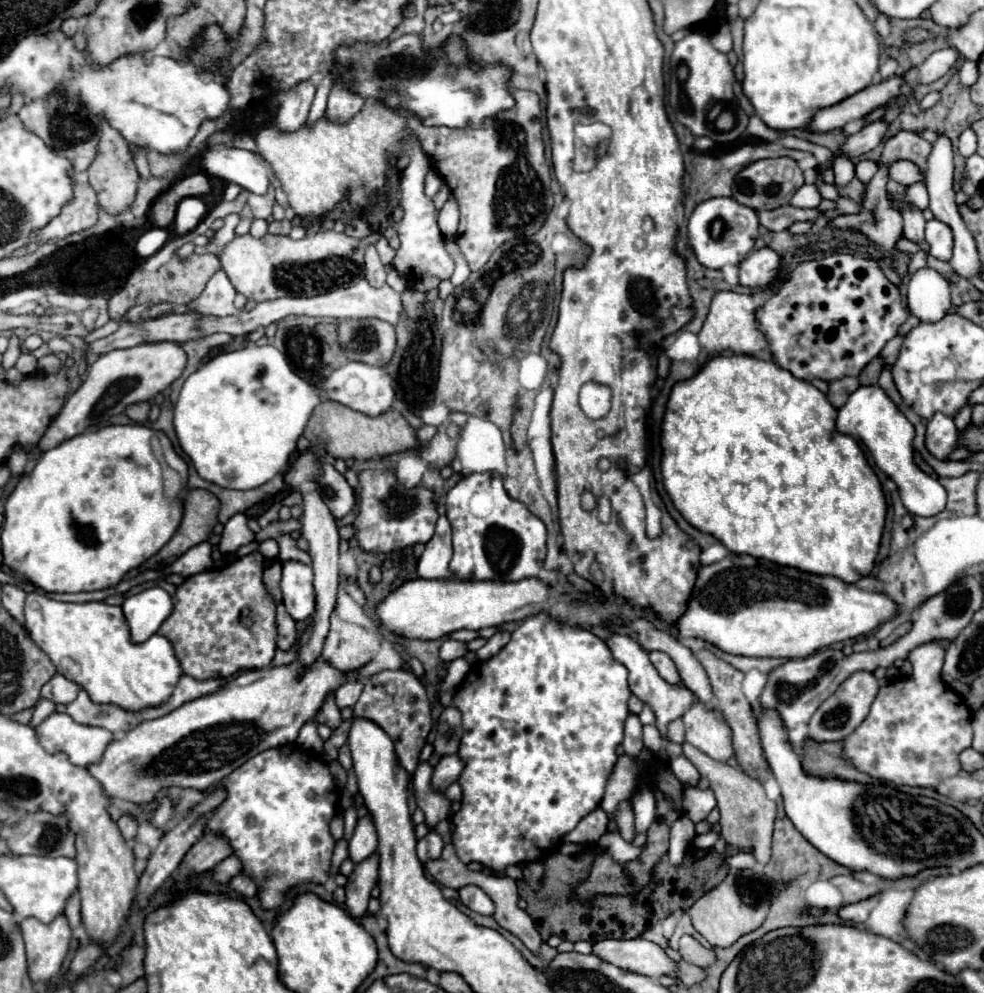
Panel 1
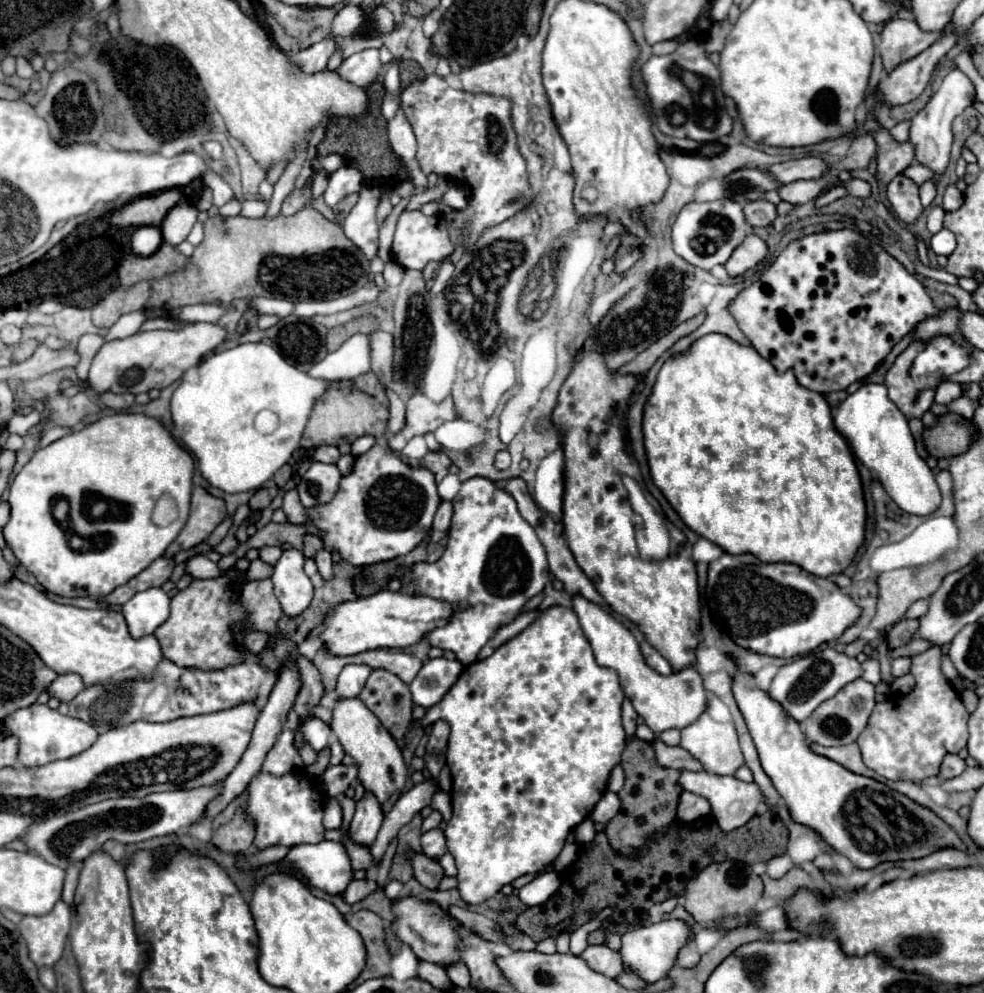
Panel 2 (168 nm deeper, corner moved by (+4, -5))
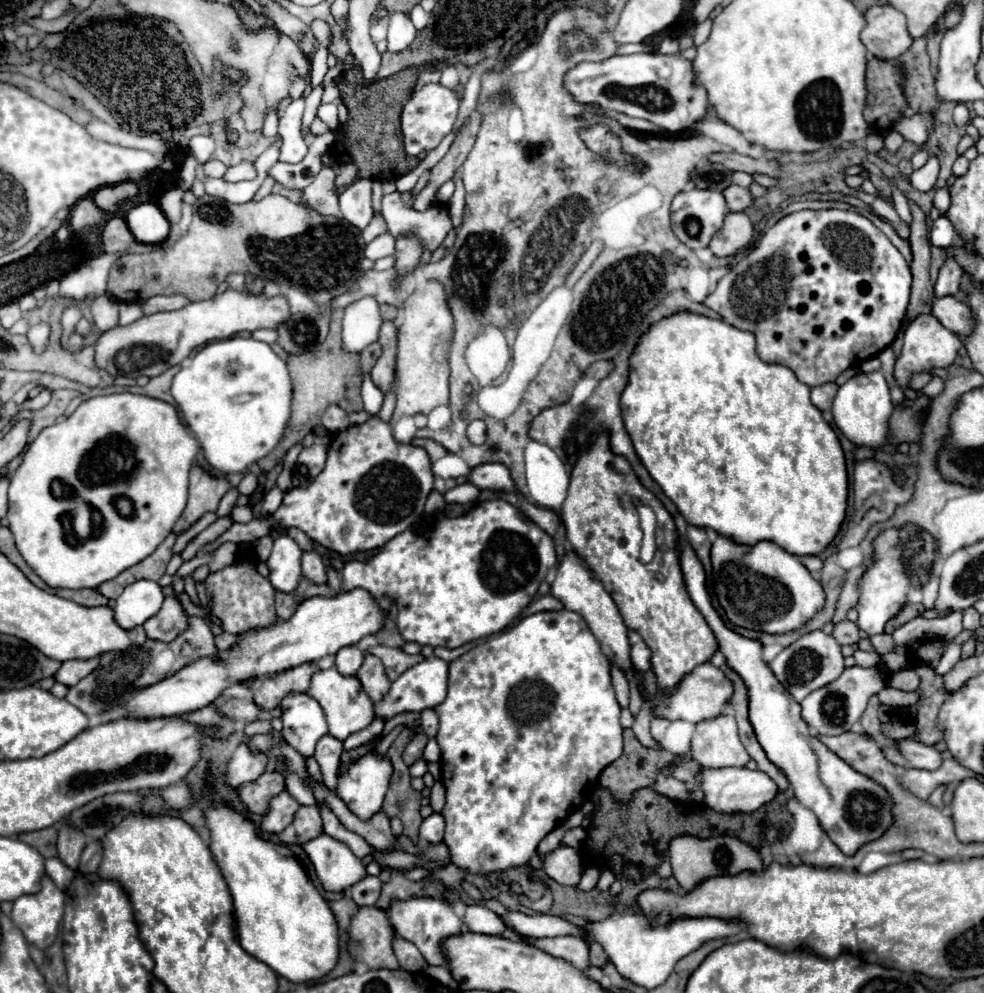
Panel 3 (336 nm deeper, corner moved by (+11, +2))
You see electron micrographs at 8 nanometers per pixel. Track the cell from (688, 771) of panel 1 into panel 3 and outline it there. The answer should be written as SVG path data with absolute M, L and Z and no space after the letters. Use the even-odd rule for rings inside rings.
M700 768L700 772L696 772L696 784L704 792L704 804L718 814L754 812L778 792L776 784L764 772L746 768Z

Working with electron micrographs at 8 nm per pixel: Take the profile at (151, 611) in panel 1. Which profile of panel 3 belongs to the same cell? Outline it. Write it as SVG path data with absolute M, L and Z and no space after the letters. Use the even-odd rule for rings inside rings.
M138 580L126 586L124 592L116 598L114 620L126 630L140 626L160 610L162 600L164 594L158 582Z

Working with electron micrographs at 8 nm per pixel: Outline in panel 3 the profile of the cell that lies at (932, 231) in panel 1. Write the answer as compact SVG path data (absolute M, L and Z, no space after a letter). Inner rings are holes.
M940 216L938 220L934 220L932 228L930 228L930 244L938 246L938 248L948 248L956 242L956 232L954 226L950 224L950 220L946 216Z

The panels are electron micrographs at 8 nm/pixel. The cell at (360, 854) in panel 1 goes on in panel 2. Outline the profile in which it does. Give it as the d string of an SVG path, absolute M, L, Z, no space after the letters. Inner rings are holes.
M365 793L355 807L353 821L349 825L349 837L359 845L371 845L381 829L383 823L383 809L381 803L373 793Z

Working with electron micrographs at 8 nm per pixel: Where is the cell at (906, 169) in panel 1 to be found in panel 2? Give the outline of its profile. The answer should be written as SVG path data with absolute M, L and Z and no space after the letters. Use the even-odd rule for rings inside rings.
M913 163L913 165L909 165L905 171L903 171L903 175L907 175L909 179L913 179L917 185L921 185L921 183L925 183L925 181L929 181L931 177L933 177L933 171L929 169L929 167L923 167L921 163Z

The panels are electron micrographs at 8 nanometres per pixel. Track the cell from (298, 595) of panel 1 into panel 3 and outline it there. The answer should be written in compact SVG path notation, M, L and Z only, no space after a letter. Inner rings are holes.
M278 536L274 540L272 554L266 562L270 568L268 578L274 586L274 590L290 594L298 588L298 582L302 578L300 558L302 558L302 550L290 536Z

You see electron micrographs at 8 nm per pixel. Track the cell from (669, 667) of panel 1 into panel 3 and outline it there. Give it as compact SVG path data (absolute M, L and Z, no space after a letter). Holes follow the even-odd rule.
M634 630L628 632L628 638L630 638L630 646L632 646L630 658L632 658L634 668L642 670L642 672L648 672L650 666L652 666L652 650L644 644L640 634L636 634Z

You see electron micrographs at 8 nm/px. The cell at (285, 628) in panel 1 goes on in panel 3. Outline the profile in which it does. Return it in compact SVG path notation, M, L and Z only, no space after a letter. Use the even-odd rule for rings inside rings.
M220 632L220 634L216 636L216 648L218 648L220 652L226 652L226 650L234 648L236 644L238 644L238 636L232 636L232 634L228 634L228 632Z

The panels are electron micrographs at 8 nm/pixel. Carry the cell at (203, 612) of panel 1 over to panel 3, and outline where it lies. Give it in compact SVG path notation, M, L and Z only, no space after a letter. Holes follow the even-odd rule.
M176 592L166 596L160 612L144 622L144 630L150 640L176 640L184 628L188 628L188 614Z

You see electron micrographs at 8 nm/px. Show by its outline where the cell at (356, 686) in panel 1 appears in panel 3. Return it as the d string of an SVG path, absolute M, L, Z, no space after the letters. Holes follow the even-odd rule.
M358 646L342 648L336 654L336 668L342 676L354 676L362 666L362 662L364 662L364 652Z

